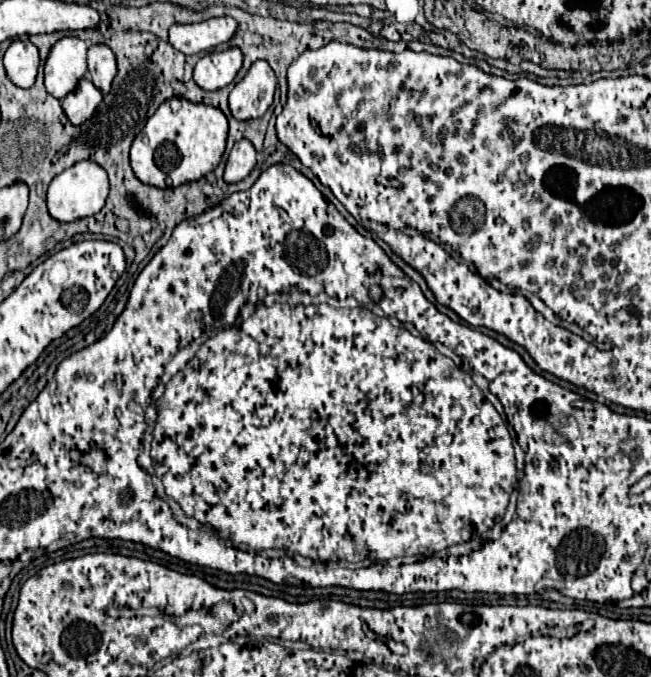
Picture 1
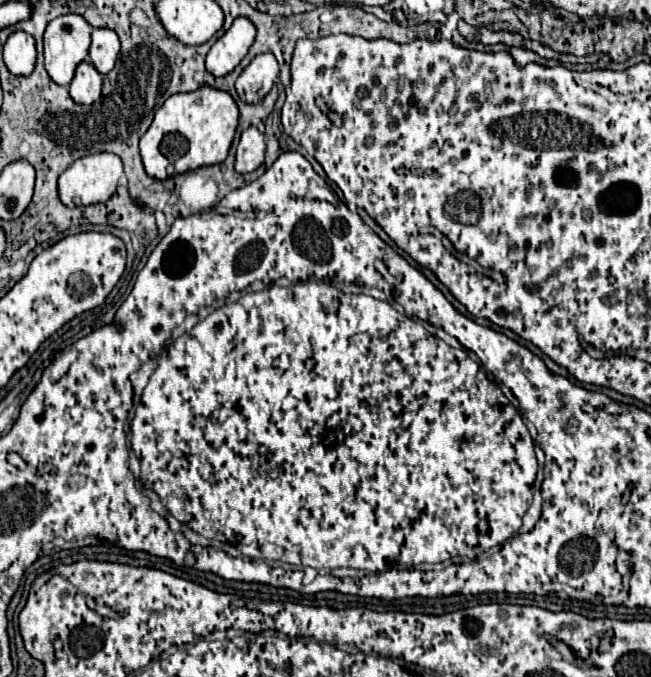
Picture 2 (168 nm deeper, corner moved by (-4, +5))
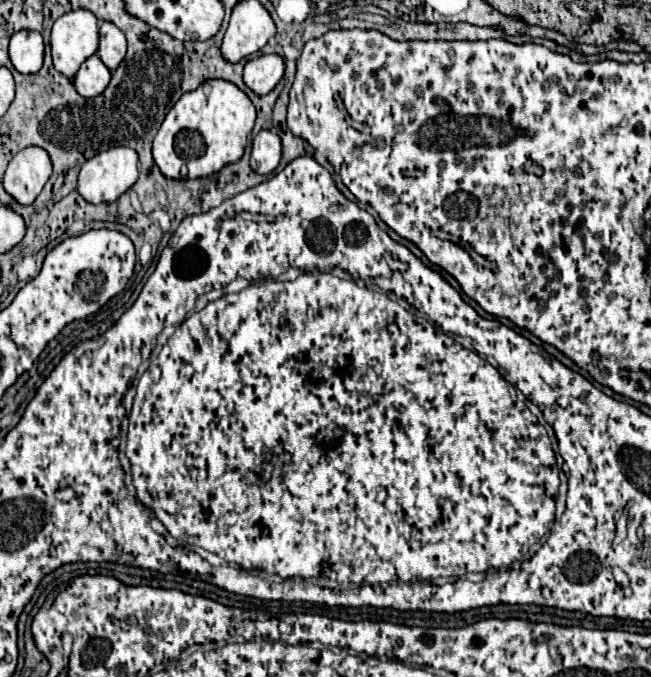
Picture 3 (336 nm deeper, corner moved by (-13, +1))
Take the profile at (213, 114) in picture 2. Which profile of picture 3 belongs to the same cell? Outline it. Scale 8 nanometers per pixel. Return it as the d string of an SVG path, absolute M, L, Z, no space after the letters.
M210 79L196 91L182 95L182 99L168 111L152 143L154 161L160 173L170 179L208 177L222 167L240 161L254 121L256 109L244 91L230 81Z

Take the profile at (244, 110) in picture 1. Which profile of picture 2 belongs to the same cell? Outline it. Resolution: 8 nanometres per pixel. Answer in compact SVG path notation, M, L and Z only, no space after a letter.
M259 53L239 75L235 87L245 103L261 103L275 85L279 65L273 53Z

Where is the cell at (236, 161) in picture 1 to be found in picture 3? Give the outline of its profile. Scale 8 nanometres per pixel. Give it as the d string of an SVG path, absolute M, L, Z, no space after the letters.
M260 131L252 141L252 155L250 155L250 167L258 175L270 175L282 155L282 143L278 133L274 131Z

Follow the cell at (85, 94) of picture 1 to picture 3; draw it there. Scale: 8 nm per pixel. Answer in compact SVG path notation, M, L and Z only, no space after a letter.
M98 55L88 57L74 77L74 87L82 97L100 95L110 83L110 71Z

